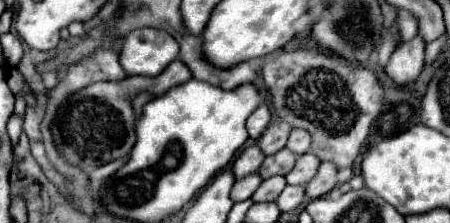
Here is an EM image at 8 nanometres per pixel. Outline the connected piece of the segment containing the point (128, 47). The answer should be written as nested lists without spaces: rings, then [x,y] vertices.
[[[139,28],[125,36],[119,64],[125,76],[161,74],[179,56],[179,44],[163,30]]]

